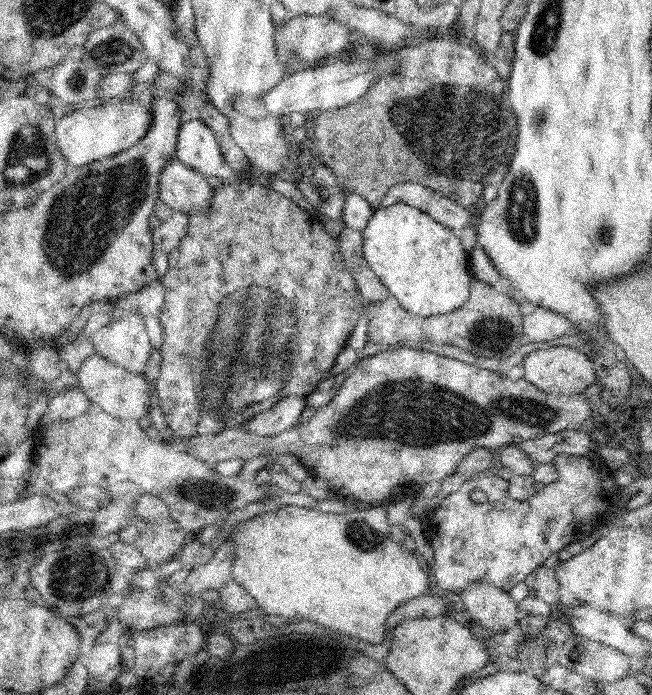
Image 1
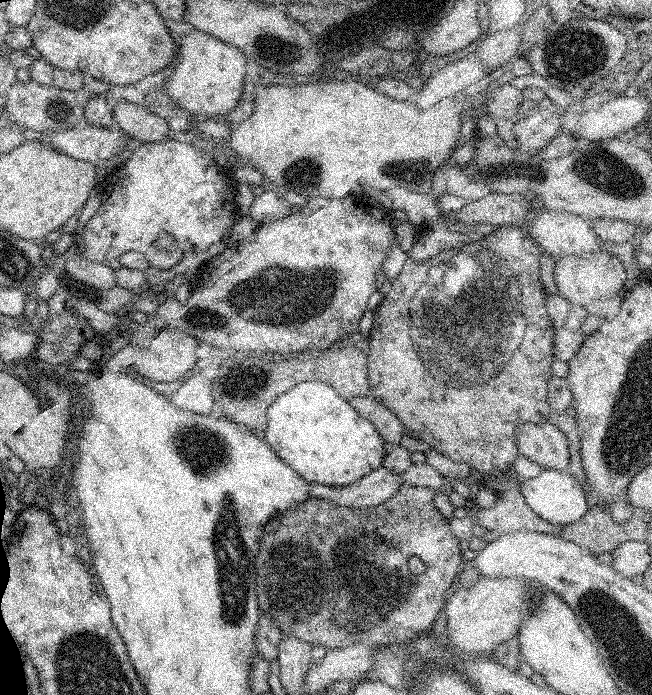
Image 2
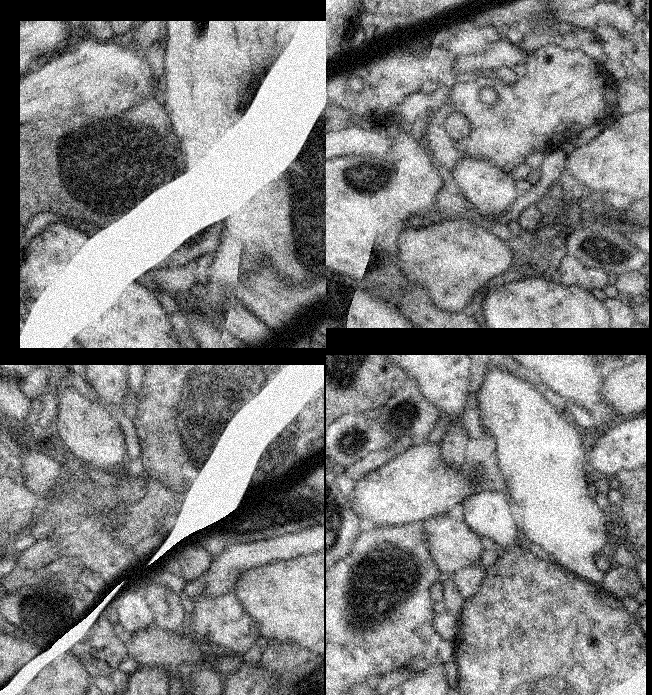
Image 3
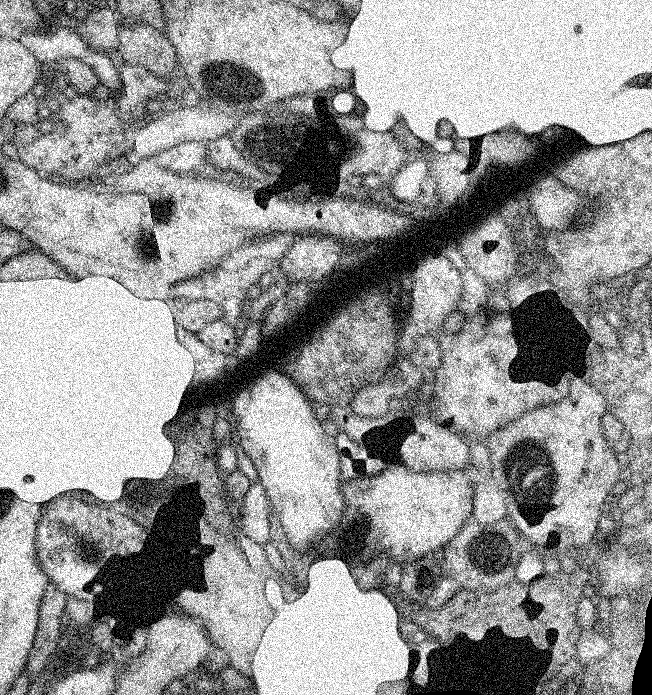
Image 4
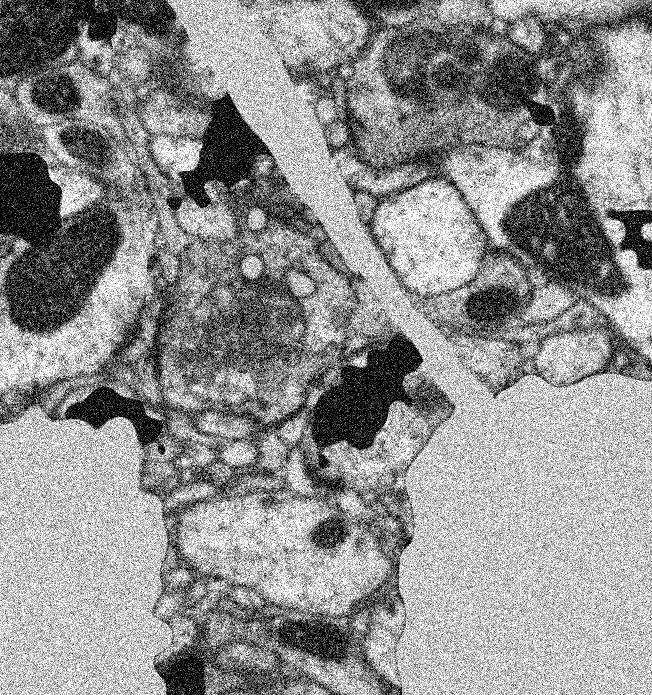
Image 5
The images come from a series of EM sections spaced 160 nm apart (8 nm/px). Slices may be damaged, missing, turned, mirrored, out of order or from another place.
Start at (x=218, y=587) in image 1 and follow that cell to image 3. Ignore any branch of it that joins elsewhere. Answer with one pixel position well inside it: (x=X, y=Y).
(x=351, y=141)

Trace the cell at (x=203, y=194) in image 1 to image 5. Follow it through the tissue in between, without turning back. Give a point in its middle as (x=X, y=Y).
(x=203, y=219)

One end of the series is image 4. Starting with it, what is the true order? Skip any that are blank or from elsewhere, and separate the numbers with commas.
4, 3, 1, 2, 5

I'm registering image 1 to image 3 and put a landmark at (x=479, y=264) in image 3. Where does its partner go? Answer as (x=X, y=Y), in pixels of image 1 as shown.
(x=474, y=660)

